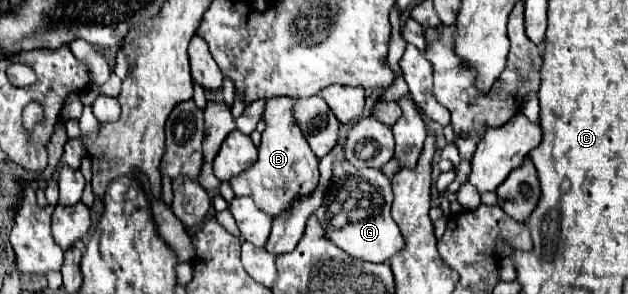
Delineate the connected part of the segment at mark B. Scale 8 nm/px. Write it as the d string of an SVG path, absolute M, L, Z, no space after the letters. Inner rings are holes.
M272 97L266 99L264 109L264 123L266 129L262 133L262 143L258 147L258 161L252 169L244 171L238 177L232 177L230 187L234 189L236 197L252 197L256 207L266 211L270 217L282 213L296 197L312 193L318 185L318 159L312 153L296 117L294 107L298 99L294 97Z

